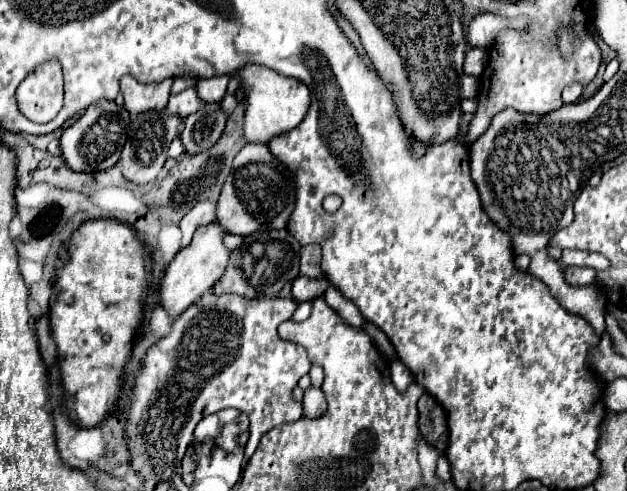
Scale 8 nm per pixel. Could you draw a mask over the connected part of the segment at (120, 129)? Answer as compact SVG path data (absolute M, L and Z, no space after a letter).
M102 99L94 105L90 105L84 115L72 123L68 129L64 129L60 137L60 147L62 147L62 157L68 163L72 171L82 171L82 173L96 173L96 171L106 171L116 165L120 159L120 151L126 143L126 133L128 133L128 111L124 107L118 107L114 101Z

